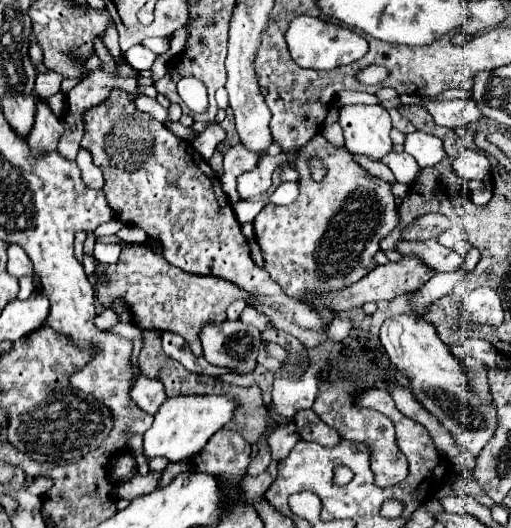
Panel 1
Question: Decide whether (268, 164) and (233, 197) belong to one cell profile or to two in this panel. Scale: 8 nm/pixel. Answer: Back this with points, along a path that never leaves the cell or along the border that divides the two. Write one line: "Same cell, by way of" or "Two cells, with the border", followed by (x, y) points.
Two cells, with the border (241, 199), (238, 190), (236, 190), (238, 176), (249, 171), (252, 166), (255, 166), (258, 159)

